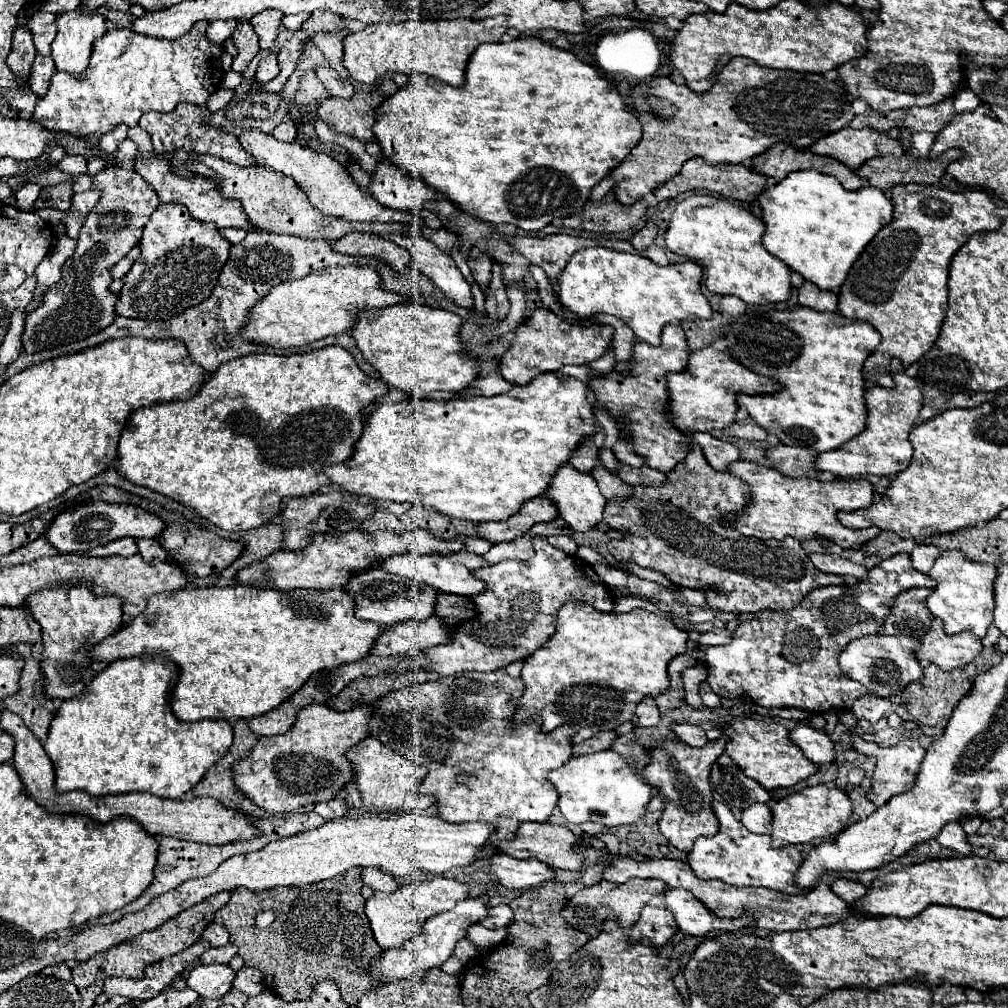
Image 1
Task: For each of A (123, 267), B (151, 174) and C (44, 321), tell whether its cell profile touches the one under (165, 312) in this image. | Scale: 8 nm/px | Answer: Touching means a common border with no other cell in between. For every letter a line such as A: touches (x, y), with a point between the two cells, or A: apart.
A: touches (134, 261)
B: touches (190, 213)
C: touches (148, 221)

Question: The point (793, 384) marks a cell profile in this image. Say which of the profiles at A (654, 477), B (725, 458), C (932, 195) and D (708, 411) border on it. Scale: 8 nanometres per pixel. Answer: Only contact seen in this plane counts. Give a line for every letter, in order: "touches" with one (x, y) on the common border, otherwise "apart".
A: apart
B: apart
C: touches (874, 329)
D: touches (755, 372)

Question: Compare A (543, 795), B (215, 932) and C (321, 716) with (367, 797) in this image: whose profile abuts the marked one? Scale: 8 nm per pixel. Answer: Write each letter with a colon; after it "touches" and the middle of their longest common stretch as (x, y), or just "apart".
A: touches (423, 781)
B: apart
C: touches (351, 761)

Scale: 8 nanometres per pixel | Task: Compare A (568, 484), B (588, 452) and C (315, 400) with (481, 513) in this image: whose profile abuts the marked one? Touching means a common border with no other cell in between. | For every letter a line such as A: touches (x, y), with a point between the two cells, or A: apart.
A: touches (554, 476)
B: touches (577, 447)
C: touches (354, 446)

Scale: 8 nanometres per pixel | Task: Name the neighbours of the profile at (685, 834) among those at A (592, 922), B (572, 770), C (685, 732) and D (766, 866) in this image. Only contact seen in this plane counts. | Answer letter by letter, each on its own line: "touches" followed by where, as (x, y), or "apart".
A: apart
B: touches (646, 780)
C: touches (691, 745)
D: touches (715, 833)

